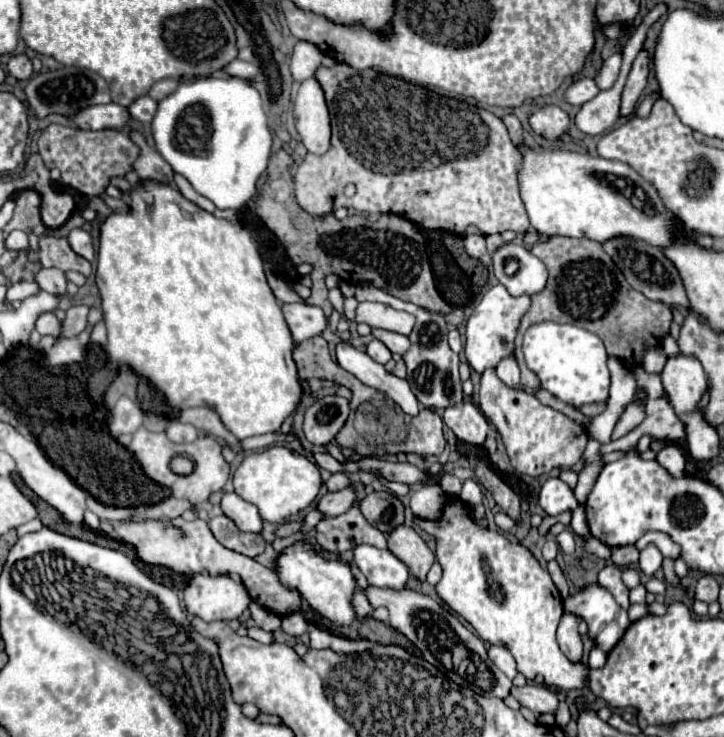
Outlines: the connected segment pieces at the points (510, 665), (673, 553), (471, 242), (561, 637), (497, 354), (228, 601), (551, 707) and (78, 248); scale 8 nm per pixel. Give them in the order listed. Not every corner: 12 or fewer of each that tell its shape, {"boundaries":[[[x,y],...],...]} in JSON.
{"boundaries":[[[489,647],[491,659],[509,679],[517,675],[517,663],[509,649]],[[645,533],[637,549],[655,543],[665,557],[677,559],[679,547],[667,533]],[[467,231],[463,235],[467,253],[475,259],[487,253],[485,237]],[[565,611],[557,627],[559,647],[571,661],[581,659],[577,615]],[[491,287],[467,321],[465,357],[481,375],[515,355],[529,297]],[[195,575],[185,605],[203,621],[233,621],[251,603],[229,577]],[[545,685],[513,687],[533,713],[557,713],[557,693]],[[73,229],[69,239],[77,255],[93,261],[95,251],[85,229]]]}

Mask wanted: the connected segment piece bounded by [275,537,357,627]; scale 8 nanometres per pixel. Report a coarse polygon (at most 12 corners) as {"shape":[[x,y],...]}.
{"shape":[[309,539],[275,559],[279,581],[325,619],[355,621],[357,579]]}

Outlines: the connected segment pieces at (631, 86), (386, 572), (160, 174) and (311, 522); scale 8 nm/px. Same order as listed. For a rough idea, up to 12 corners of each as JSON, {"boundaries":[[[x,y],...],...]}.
{"boundaries":[[[641,49],[623,89],[621,115],[629,115],[647,85],[651,55]],[[357,545],[353,561],[373,587],[407,587],[389,549]],[[137,129],[129,137],[139,147],[133,163],[141,179],[171,183],[171,165],[147,145]],[[317,507],[305,515],[301,532],[306,535],[323,517]]]}

